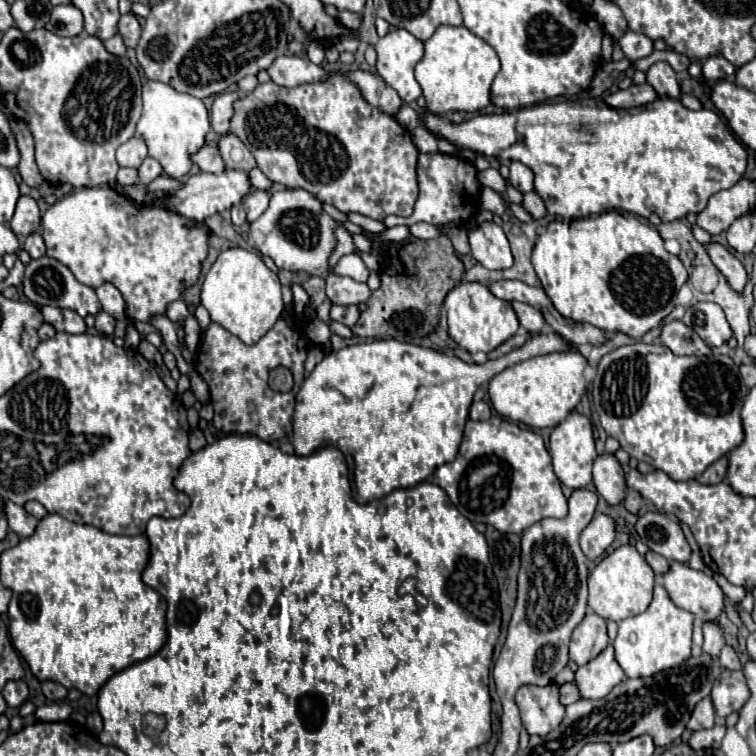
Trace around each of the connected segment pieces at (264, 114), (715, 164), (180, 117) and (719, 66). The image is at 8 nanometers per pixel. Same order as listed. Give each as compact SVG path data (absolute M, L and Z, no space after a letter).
M331 77L323 83L305 83L305 85L299 85L299 87L293 87L293 89L287 89L287 87L277 87L275 83L259 83L255 87L255 91L247 93L243 99L239 99L235 103L235 115L231 119L231 131L247 145L247 149L253 153L255 161L257 161L257 167L273 181L273 183L281 183L285 187L303 187L307 189L309 193L315 193L323 203L327 205L333 205L337 207L339 211L343 213L361 213L361 215L367 215L371 219L377 219L377 221L383 221L387 215L399 215L399 217L409 217L413 213L413 205L415 205L415 199L419 195L419 181L417 181L417 157L419 157L419 151L409 135L409 131L405 131L393 115L387 115L383 111L379 111L377 107L371 107L359 93L359 89L349 83L345 77Z
M419 97L419 107L421 111L421 121L423 125L437 137L451 141L453 145L457 145L459 149L471 149L475 153L487 155L487 157L497 157L499 161L521 161L523 165L527 165L533 173L535 173L535 193L541 195L541 199L545 201L545 207L551 215L559 215L559 217L569 217L569 219L579 219L579 217L587 217L591 213L603 213L603 211L627 211L627 213L635 213L641 217L649 217L651 213L657 213L661 217L661 221L675 221L683 215L687 215L689 211L699 213L707 207L707 199L709 195L721 191L721 189L729 189L733 187L745 173L747 169L747 149L735 139L735 135L729 131L727 123L709 109L699 109L699 111L691 111L687 107L683 107L683 103L679 99L663 99L663 101L655 101L643 107L633 107L633 109L615 109L609 107L605 101L599 99L575 99L575 101L561 101L561 103L541 103L541 105L533 105L533 107L521 107L515 111L505 111L505 113L491 113L491 115L475 115L471 119L465 119L461 123L453 123L447 115L441 113L433 113L427 109L427 103L423 97Z
M147 81L143 85L143 115L137 123L135 137L147 143L149 157L157 159L169 177L181 179L189 173L193 165L189 155L203 147L209 129L209 113L201 99L187 93L177 93L159 81Z
M721 55L709 57L703 61L703 77L707 81L719 81L719 79L733 79L735 67Z

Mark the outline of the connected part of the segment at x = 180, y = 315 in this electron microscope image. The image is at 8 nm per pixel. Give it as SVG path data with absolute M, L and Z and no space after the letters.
M173 301L173 303L169 303L167 305L167 311L165 311L165 315L175 323L175 321L179 321L179 319L185 319L187 315L189 315L189 311L187 311L187 305L185 305L185 301Z

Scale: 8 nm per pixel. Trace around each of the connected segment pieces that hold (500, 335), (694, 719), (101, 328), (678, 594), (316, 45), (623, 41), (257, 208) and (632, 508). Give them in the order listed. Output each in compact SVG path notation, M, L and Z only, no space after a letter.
M461 283L455 289L451 289L445 297L445 309L447 309L447 323L449 323L449 337L461 345L463 349L467 349L469 353L477 353L477 351L493 351L497 349L501 343L505 343L507 339L511 339L517 329L519 329L519 321L517 315L511 307L509 301L497 299L485 285L481 283Z
M709 697L697 703L697 707L691 713L691 721L687 723L687 729L699 731L699 729L711 729L715 725L715 709Z
M99 313L99 315L95 317L95 329L97 329L101 335L115 337L115 325L117 325L117 319L115 319L113 315Z
M671 563L669 573L663 577L665 579L665 589L673 603L689 613L693 613L701 621L717 621L719 615L725 609L725 593L721 587L715 583L713 577L705 575L703 571L693 571L685 563Z
M311 41L309 47L307 47L307 57L309 57L313 63L323 63L323 59L325 59L323 45L321 45L319 41Z
M627 31L619 39L619 45L629 61L637 61L637 59L643 59L653 53L653 41L647 35L635 33L635 31Z
M271 185L271 189L255 189L253 193L249 193L245 199L243 199L243 205L247 209L247 221L255 221L269 205L269 199L273 195L273 189L277 185Z
M627 491L627 495L625 495L625 501L623 501L623 507L629 511L629 513L637 513L639 509L641 509L641 495L637 493L637 491Z

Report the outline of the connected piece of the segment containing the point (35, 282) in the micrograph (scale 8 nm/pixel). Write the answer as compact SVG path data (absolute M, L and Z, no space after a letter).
M39 257L39 259L33 259L27 269L25 269L25 279L23 279L23 291L25 291L25 297L43 307L43 305L53 305L53 307L63 307L63 309L73 309L77 311L81 317L87 317L87 315L97 315L101 311L99 307L99 299L95 295L95 291L89 287L89 285L83 285L75 279L75 275L63 265L59 263L57 259L51 259L51 257Z

